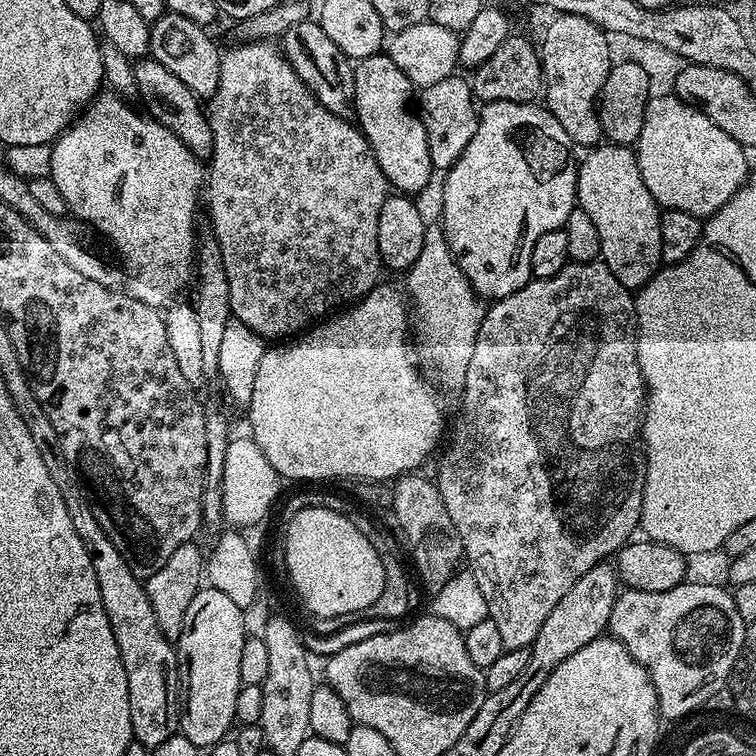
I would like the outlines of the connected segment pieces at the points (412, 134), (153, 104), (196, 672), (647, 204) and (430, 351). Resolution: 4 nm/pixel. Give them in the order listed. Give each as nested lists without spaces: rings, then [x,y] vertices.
[[[386,54],[368,56],[355,65],[355,70],[355,123],[367,138],[389,185],[400,194],[417,194],[431,182],[434,169],[430,162],[426,130],[414,107],[414,86]]]
[[[141,58],[133,63],[132,70],[138,96],[144,99],[143,107],[147,115],[163,128],[171,130],[197,158],[211,157],[214,138],[210,134],[210,122],[201,97],[196,96],[190,86],[186,86],[186,82],[174,78],[174,74],[170,74],[170,70],[166,70],[166,66],[157,60]]]
[[[201,586],[198,594],[194,594],[194,602],[190,602],[186,610],[186,622],[182,622],[182,634],[174,644],[182,693],[179,731],[195,748],[207,750],[219,745],[223,741],[220,739],[228,731],[229,733],[233,731],[236,703],[242,687],[238,674],[238,662],[242,659],[242,646],[246,639],[243,618],[244,609],[235,605],[229,595],[222,594],[222,591],[211,586]]]
[[[601,142],[576,169],[576,199],[578,206],[590,214],[598,226],[600,259],[629,290],[639,290],[649,284],[662,267],[661,209],[642,182],[635,151],[622,144]]]
[[[439,223],[428,224],[422,254],[418,256],[418,262],[414,262],[414,266],[408,269],[406,279],[408,279],[406,292],[414,305],[414,340],[418,345],[420,355],[419,367],[422,369],[423,375],[437,389],[459,389],[466,378],[466,366],[470,366],[470,354],[474,354],[474,342],[478,338],[478,330],[480,323],[484,320],[486,308],[481,297],[477,296],[475,290],[470,286],[466,274],[462,274],[456,261],[456,255],[450,250],[444,237],[443,227]]]

